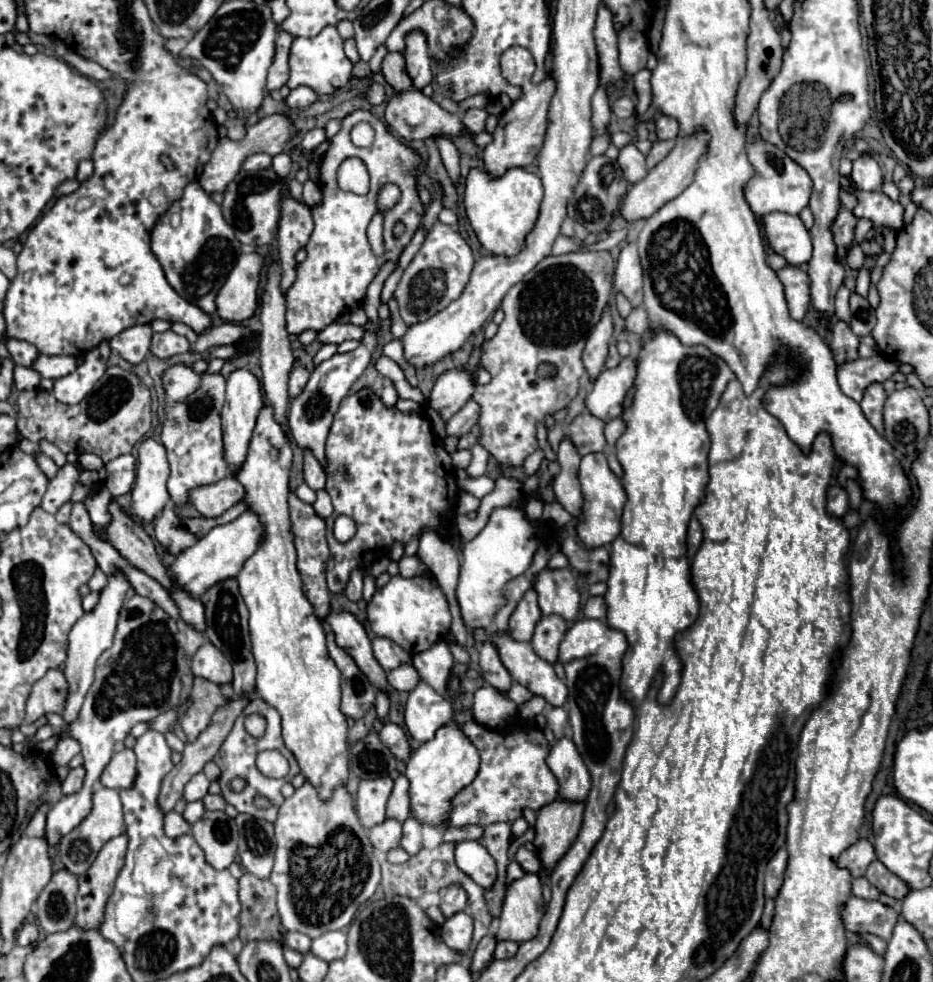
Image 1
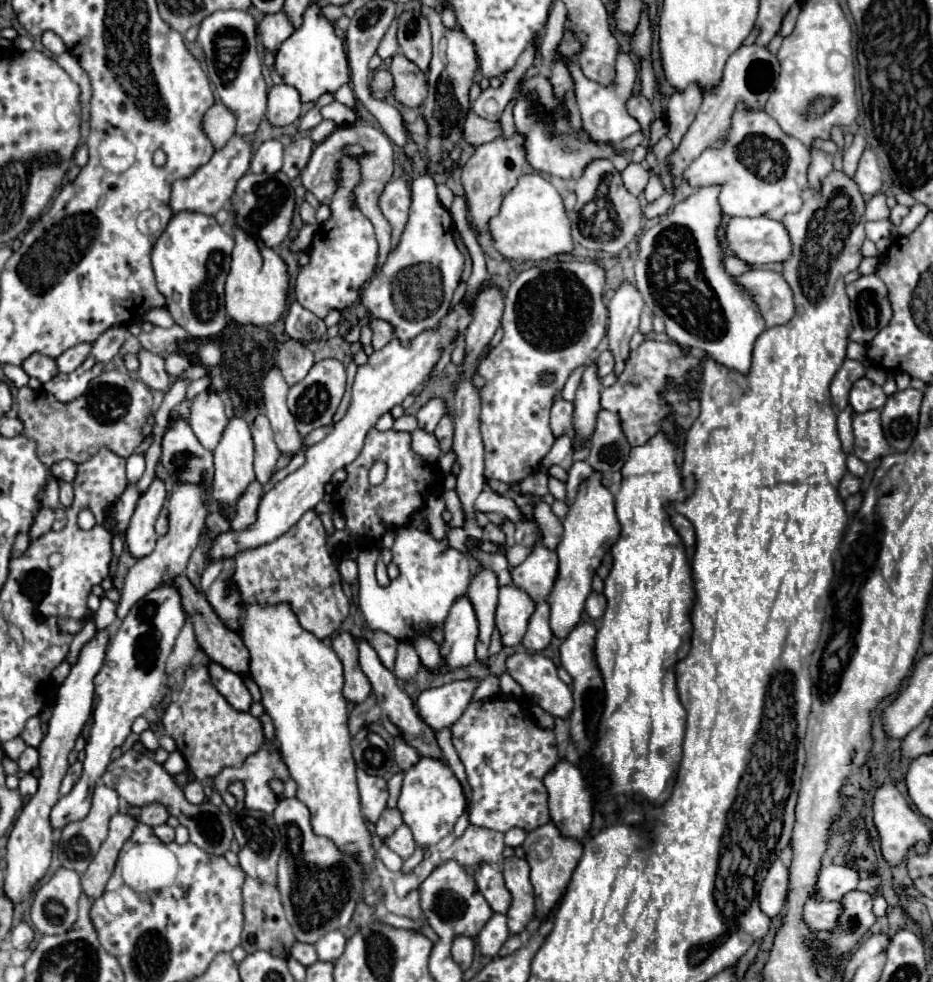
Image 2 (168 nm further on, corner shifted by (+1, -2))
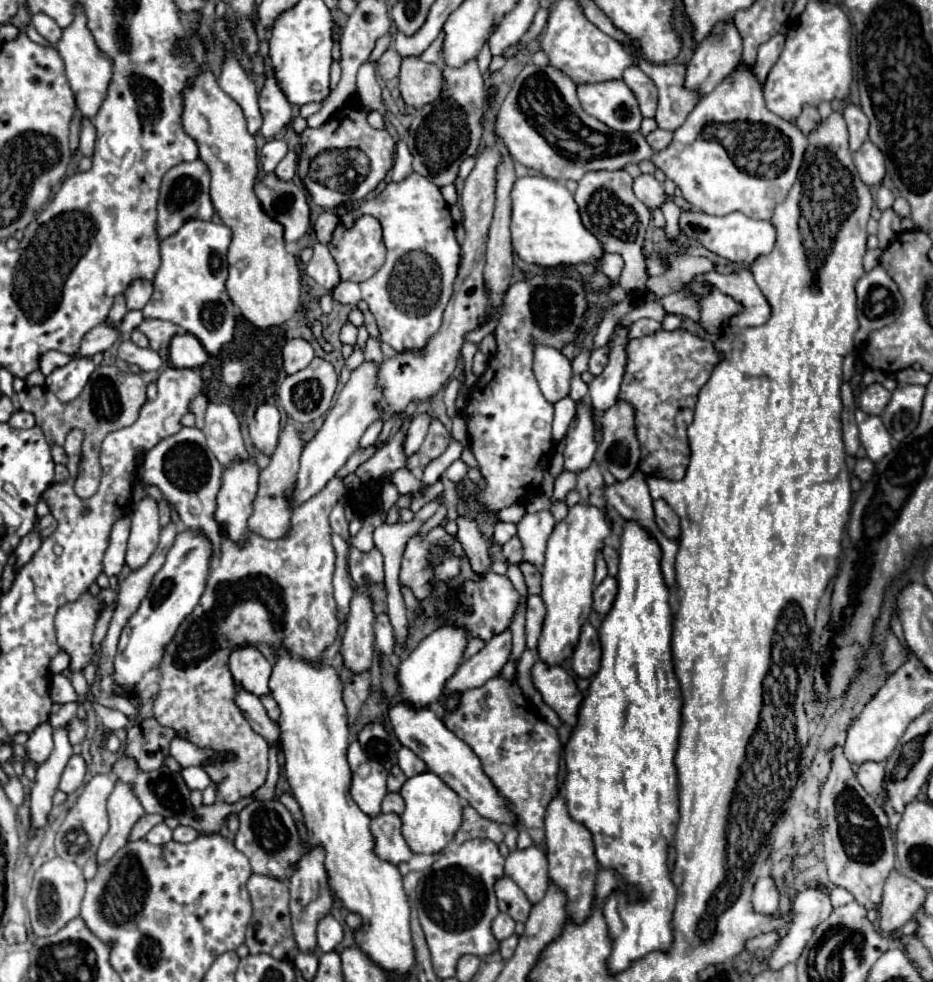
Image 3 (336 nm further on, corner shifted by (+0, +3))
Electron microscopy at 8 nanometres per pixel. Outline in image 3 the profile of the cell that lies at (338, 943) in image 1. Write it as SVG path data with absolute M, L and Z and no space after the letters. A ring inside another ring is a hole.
M329 914L325 916L317 926L317 944L319 952L331 952L335 946L343 940L343 928L341 924Z

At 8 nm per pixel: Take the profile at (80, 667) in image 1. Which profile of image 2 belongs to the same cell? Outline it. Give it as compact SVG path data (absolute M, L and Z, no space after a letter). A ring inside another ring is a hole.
M108 629L96 631L96 635L82 645L78 653L78 661L70 667L68 677L62 681L54 705L52 719L48 723L48 733L40 743L40 785L36 795L24 805L10 837L8 837L8 851L6 851L6 875L4 875L4 895L14 903L22 903L32 895L32 889L40 883L46 875L52 859L52 827L50 827L50 811L60 799L60 783L68 769L68 753L74 749L74 741L78 739L84 723L90 719L92 713L92 697L94 697L94 675L104 663L106 645L108 645Z

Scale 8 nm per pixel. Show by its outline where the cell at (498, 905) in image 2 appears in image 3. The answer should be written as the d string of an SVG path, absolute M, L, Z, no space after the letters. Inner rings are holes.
M507 876L497 880L495 884L495 894L499 900L499 910L509 914L515 922L525 922L529 918L529 912L533 904L525 896L525 892Z

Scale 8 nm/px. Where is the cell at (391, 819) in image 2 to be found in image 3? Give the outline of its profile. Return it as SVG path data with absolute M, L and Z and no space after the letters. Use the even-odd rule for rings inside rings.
M389 792L383 800L383 812L395 812L395 814L401 814L405 810L405 802L401 798L399 792Z

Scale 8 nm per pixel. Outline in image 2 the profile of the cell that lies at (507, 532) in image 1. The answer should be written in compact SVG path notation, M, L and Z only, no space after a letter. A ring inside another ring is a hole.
M466 595L458 597L450 609L444 623L444 643L440 653L448 669L466 667L476 661L476 641L478 641L478 619L474 607Z

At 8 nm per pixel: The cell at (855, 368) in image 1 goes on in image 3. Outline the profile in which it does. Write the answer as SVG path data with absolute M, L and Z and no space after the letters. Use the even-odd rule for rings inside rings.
M873 384L869 388L865 388L861 392L861 398L859 398L859 406L861 410L865 410L867 414L877 414L881 416L881 412L885 410L885 406L889 404L889 398L891 398L891 392L885 390L881 384Z

